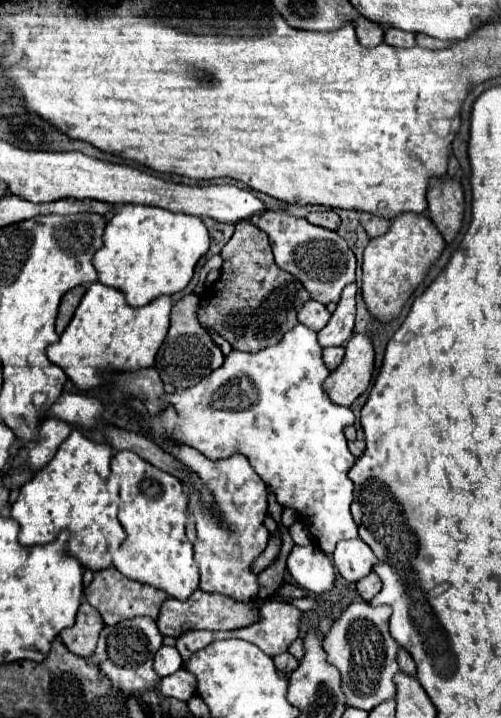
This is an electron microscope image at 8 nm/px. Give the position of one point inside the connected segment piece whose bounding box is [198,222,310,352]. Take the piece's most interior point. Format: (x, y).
(253, 304)

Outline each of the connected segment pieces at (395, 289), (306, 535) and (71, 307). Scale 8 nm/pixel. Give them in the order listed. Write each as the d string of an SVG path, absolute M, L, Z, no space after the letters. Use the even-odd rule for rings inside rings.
M412 212L396 216L390 230L380 238L372 238L364 250L362 298L368 312L378 322L392 322L398 318L406 300L424 282L430 266L440 258L444 246L442 234L428 216Z
M302 522L292 524L292 526L288 528L288 532L290 532L294 544L298 544L298 546L308 546L308 544L312 542L312 540L310 540L310 532L306 530L306 526L304 526Z
M78 286L78 288L68 290L68 294L62 298L60 310L58 310L58 318L56 318L56 332L58 332L58 334L62 334L62 332L66 330L68 322L72 320L74 312L76 312L82 296L84 296L84 292L86 292L86 288L84 288L84 286Z

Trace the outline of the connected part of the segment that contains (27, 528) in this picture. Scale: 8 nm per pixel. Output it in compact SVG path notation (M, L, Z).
M74 430L70 438L62 442L50 464L38 470L36 476L22 486L20 496L12 506L12 518L20 524L18 542L22 546L50 544L62 530L68 530L70 538L66 550L84 568L98 572L114 566L112 558L124 542L126 532L120 526L120 518L116 518L120 510L120 482L112 474L112 468L110 472L110 460L110 444L96 444Z

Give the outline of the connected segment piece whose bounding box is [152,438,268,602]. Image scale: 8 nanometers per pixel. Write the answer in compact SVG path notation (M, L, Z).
M160 438L152 440L200 476L200 480L212 490L216 508L222 514L220 518L214 518L212 514L204 512L198 502L198 494L194 494L194 488L188 482L184 482L184 490L190 498L190 510L194 512L196 522L198 540L194 544L194 558L200 568L200 590L224 594L238 602L254 600L258 594L258 580L256 574L250 572L250 564L264 552L268 544L268 530L264 526L264 518L268 512L266 484L252 470L248 460L238 454L230 456L228 460L210 462L204 454L190 446L176 446L174 442L166 442Z

